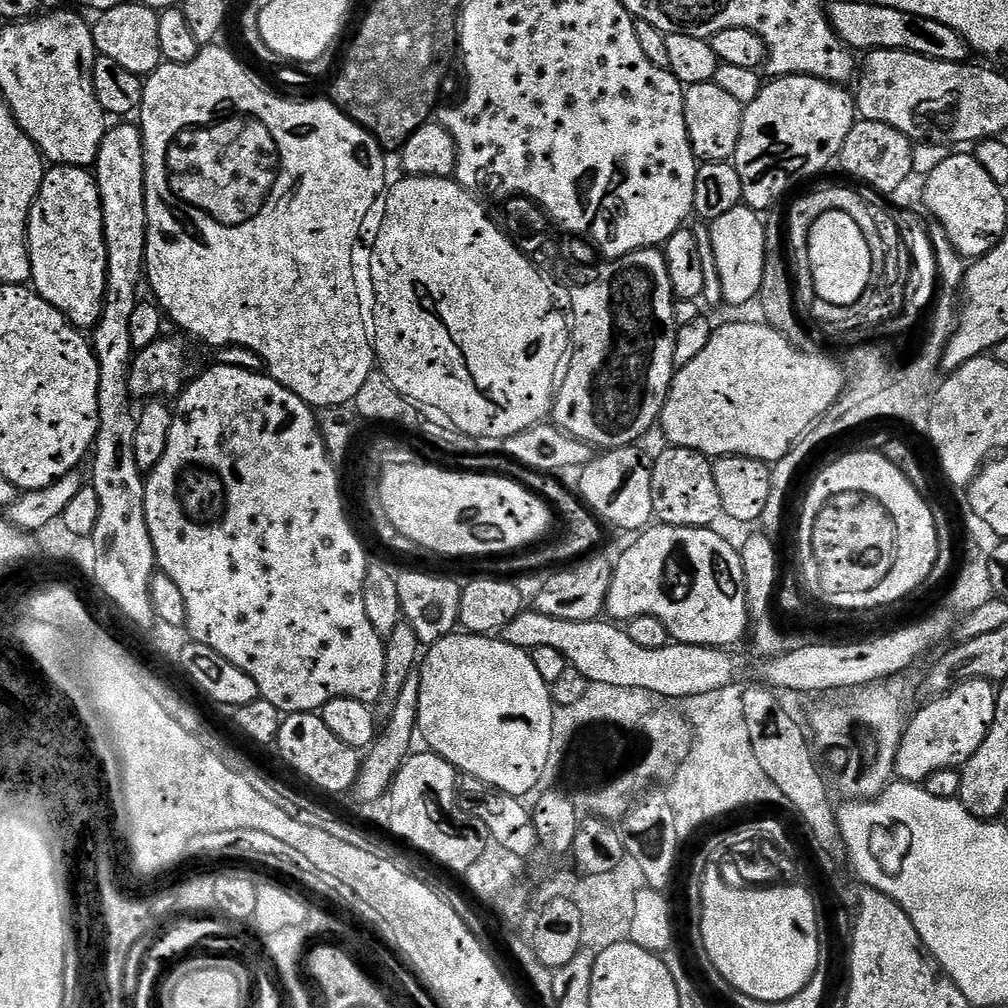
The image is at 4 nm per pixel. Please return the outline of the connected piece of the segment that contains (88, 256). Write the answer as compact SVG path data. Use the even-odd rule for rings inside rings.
M69 164L45 171L42 186L28 215L31 287L81 330L96 327L104 309L108 263L102 222L102 202L95 175Z

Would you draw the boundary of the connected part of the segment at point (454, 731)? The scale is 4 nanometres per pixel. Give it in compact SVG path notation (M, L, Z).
M453 634L442 638L437 644L431 645L423 653L422 663L419 665L421 674L421 692L418 698L418 732L431 751L437 752L443 760L449 760L457 770L465 777L478 779L490 789L497 792L507 792L508 794L524 798L528 791L543 778L549 771L547 759L550 757L551 731L553 729L554 703L550 685L542 682L535 668L531 655L525 649L518 646L510 646L502 638L493 638L491 635L473 636L471 634Z

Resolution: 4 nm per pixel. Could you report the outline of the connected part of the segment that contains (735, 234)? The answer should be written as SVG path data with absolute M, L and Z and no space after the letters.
M741 206L722 214L722 218L710 224L714 257L718 276L721 279L723 303L748 304L760 295L763 270L766 262L766 230L761 213L753 208Z

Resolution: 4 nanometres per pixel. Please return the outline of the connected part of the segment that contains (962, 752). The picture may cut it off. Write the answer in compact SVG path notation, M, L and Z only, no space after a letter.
M967 680L949 688L943 695L929 699L929 704L918 709L913 716L911 713L904 726L902 742L898 746L895 775L908 784L923 785L924 780L930 778L930 774L938 774L938 770L963 769L964 763L978 754L978 746L982 746L988 736L996 713L996 694L997 689L991 680Z

